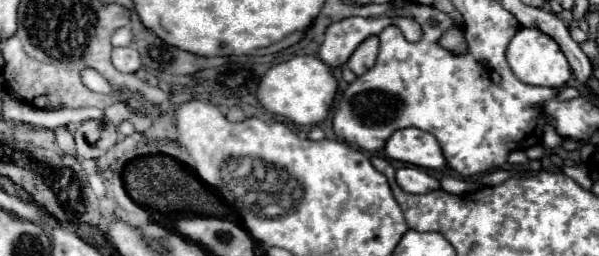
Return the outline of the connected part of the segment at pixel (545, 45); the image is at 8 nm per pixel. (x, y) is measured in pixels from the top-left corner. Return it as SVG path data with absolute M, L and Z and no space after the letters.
M519 29L517 31L517 35L511 39L511 43L507 47L507 63L509 63L511 71L517 75L517 79L521 79L527 85L559 89L571 77L569 63L565 59L563 51L559 49L559 45L549 35L541 33L539 29Z

